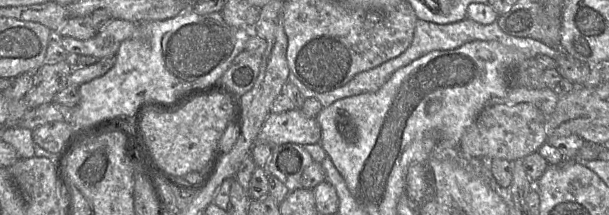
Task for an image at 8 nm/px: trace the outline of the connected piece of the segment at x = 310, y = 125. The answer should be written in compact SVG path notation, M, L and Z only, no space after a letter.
M300 108L271 113L265 120L254 144L309 145L320 143L321 135L321 127L316 117L307 117Z

